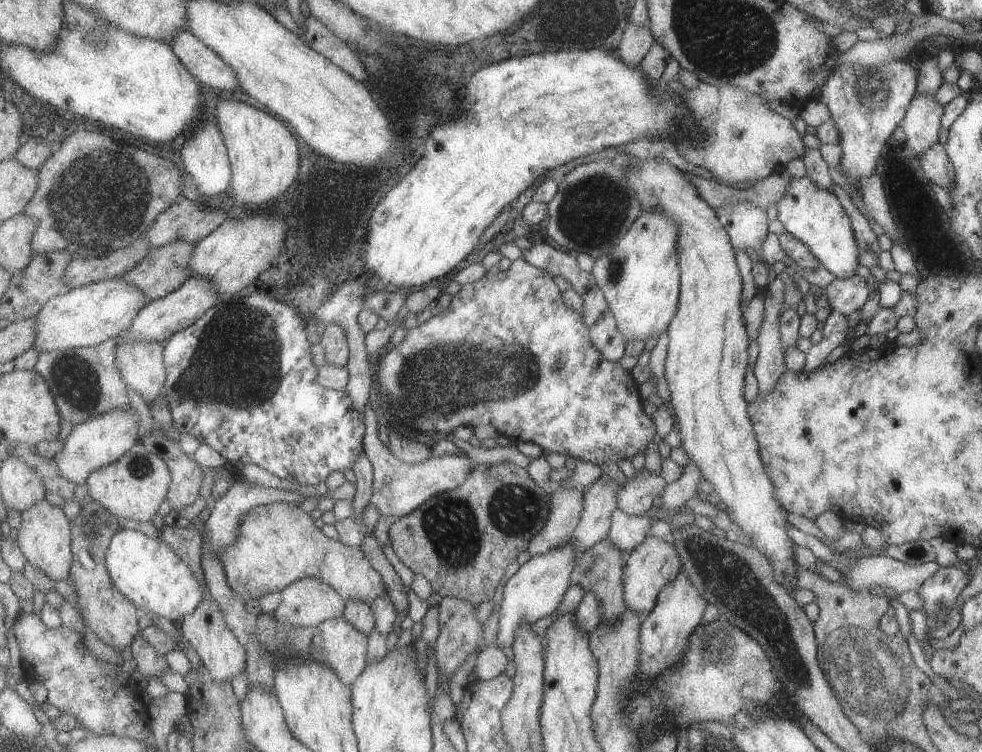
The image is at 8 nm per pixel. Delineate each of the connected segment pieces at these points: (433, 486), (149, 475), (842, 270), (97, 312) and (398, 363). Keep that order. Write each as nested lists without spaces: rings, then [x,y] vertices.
[[[367,403],[364,410],[364,418],[367,426],[364,447],[374,466],[374,495],[371,504],[379,509],[380,516],[401,518],[419,508],[426,500],[433,498],[435,495],[441,495],[445,491],[459,488],[462,484],[465,484],[469,475],[472,474],[473,461],[465,453],[431,457],[429,460],[418,463],[406,463],[399,460],[381,442],[377,412],[373,410],[370,403]]]
[[[139,441],[117,462],[93,471],[87,483],[89,496],[114,515],[130,520],[151,521],[153,515],[159,513],[162,502],[168,498],[172,487],[172,470],[159,454],[152,453]]]
[[[807,174],[803,177],[791,177],[782,197],[776,202],[776,210],[776,219],[786,232],[805,243],[811,254],[817,257],[821,267],[838,279],[854,274],[858,265],[856,240],[849,217],[829,189],[819,188]]]
[[[124,275],[83,285],[64,295],[48,300],[38,314],[38,335],[35,350],[41,352],[62,351],[100,345],[124,335],[150,303],[148,294],[131,284]]]
[[[522,258],[510,263],[507,270],[498,265],[492,266],[485,274],[472,282],[462,285],[460,291],[452,298],[450,305],[438,315],[413,329],[407,330],[402,342],[391,347],[387,354],[374,366],[375,380],[380,386],[382,411],[389,411],[389,418],[403,420],[405,424],[415,424],[423,432],[443,432],[451,435],[457,426],[479,426],[491,424],[499,434],[518,441],[529,441],[540,446],[544,452],[557,452],[579,461],[597,463],[602,466],[606,460],[617,462],[631,458],[638,452],[644,452],[655,433],[651,418],[643,412],[642,401],[637,392],[637,385],[631,377],[631,370],[623,369],[619,361],[603,358],[599,351],[590,344],[589,331],[582,315],[568,308],[562,301],[553,277],[544,270],[531,266]]]

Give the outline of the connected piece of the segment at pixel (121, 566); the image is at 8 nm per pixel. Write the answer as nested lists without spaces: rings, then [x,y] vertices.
[[[123,529],[113,537],[108,550],[108,569],[112,581],[143,612],[154,613],[172,621],[197,610],[209,596],[207,584],[203,584],[182,556],[159,536],[147,536],[145,532]]]

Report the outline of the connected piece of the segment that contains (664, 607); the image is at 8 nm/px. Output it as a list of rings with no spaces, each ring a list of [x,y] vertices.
[[[681,568],[677,576],[664,584],[658,592],[654,607],[642,618],[640,626],[640,645],[638,658],[638,672],[644,683],[671,663],[677,662],[684,651],[687,637],[701,622],[705,599],[700,592],[689,582],[686,572]]]

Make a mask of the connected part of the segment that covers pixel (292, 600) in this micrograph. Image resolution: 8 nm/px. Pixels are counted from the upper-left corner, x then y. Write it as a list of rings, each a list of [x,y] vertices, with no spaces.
[[[307,577],[292,582],[281,594],[281,603],[275,610],[275,618],[293,627],[318,627],[326,620],[343,617],[346,600],[332,584],[319,577]]]

